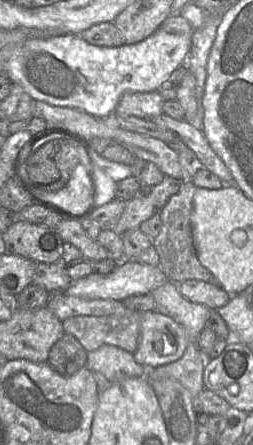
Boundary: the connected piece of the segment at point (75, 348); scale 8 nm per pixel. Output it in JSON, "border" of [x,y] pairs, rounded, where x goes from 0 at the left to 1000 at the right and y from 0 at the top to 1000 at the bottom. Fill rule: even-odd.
{"border":[[[253,748],[206,778],[186,816],[253,847],[344,822],[344,789],[281,751]]]}

